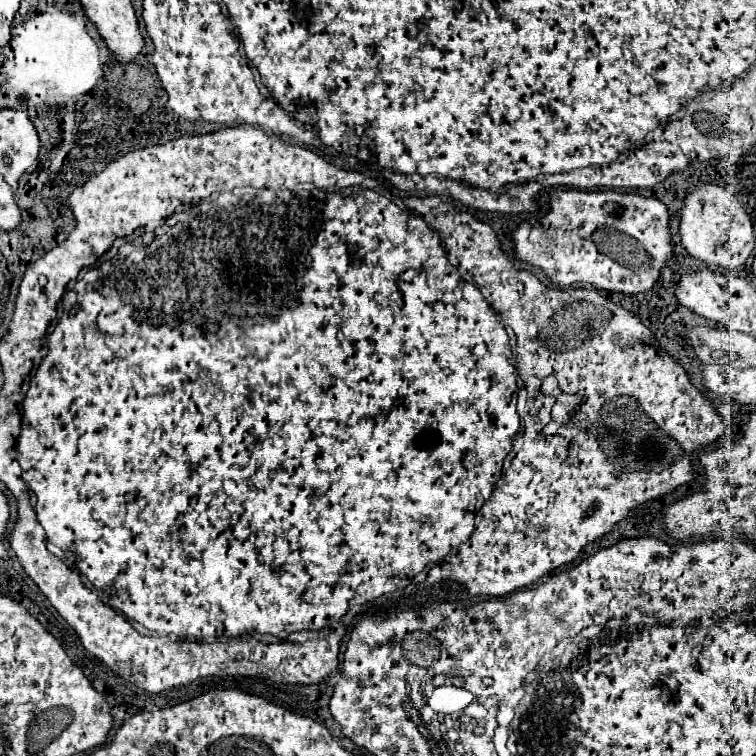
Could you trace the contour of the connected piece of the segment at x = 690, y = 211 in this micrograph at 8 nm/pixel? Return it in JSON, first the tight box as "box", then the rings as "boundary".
{"box":[680,184,754,272],"boundary":[[[698,184],[686,196],[682,208],[680,234],[682,234],[682,244],[690,256],[706,264],[724,268],[726,272],[742,268],[748,256],[754,252],[754,232],[750,216],[746,214],[736,196],[712,184]]]}

